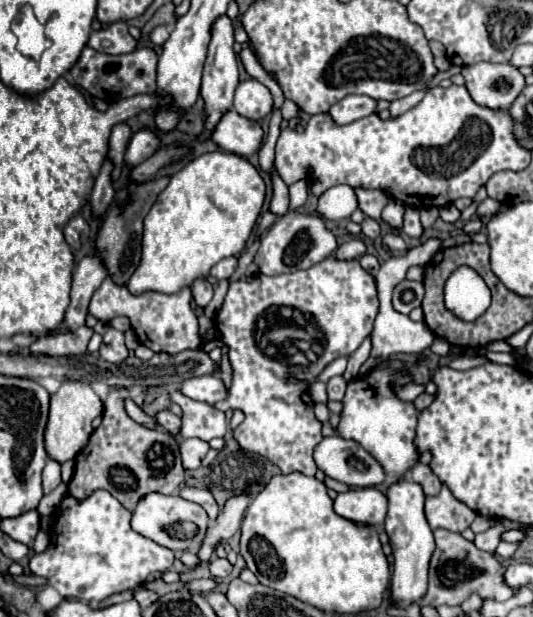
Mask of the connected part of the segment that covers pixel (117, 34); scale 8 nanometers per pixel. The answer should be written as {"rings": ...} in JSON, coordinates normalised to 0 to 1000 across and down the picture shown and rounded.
{"rings":[[[216,36],[186,52],[171,52],[163,75],[193,88],[238,88],[257,78],[257,65],[242,55],[235,36]]]}

